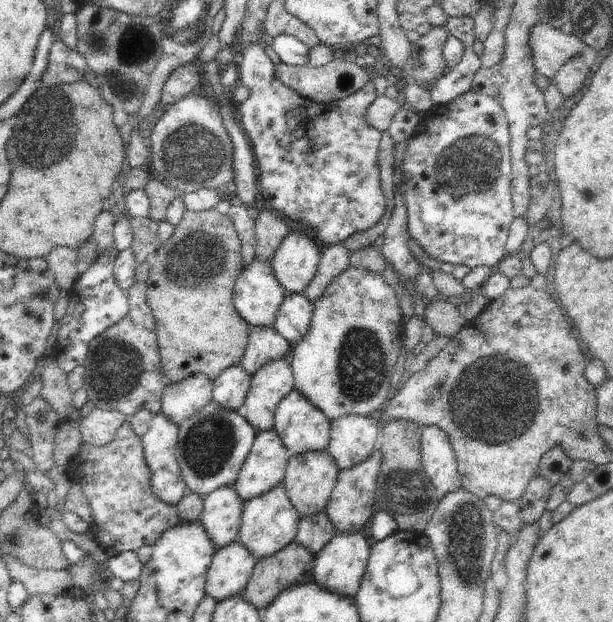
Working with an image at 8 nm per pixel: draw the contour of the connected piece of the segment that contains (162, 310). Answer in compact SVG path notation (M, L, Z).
M212 207L205 211L188 211L184 213L182 220L175 226L172 236L162 243L155 252L157 259L150 269L150 274L146 279L146 298L148 306L152 309L156 319L156 334L159 353L161 356L162 372L166 384L174 384L186 380L189 376L196 373L202 373L213 383L227 368L234 365L240 365L247 347L247 340L251 332L251 326L236 312L233 303L233 288L238 276L243 271L241 257L241 238L238 236L232 219L225 213L222 207Z

